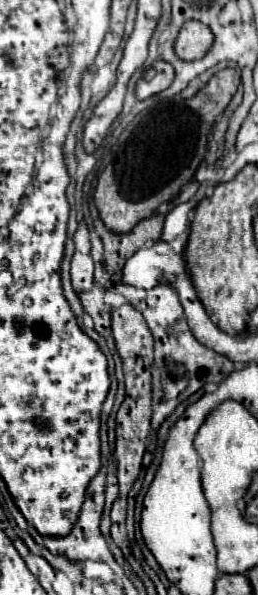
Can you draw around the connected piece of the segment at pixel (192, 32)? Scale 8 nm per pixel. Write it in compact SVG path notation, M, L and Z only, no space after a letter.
M188 21L182 25L176 37L174 51L178 59L194 61L194 59L204 57L210 45L212 45L212 31L200 21Z

